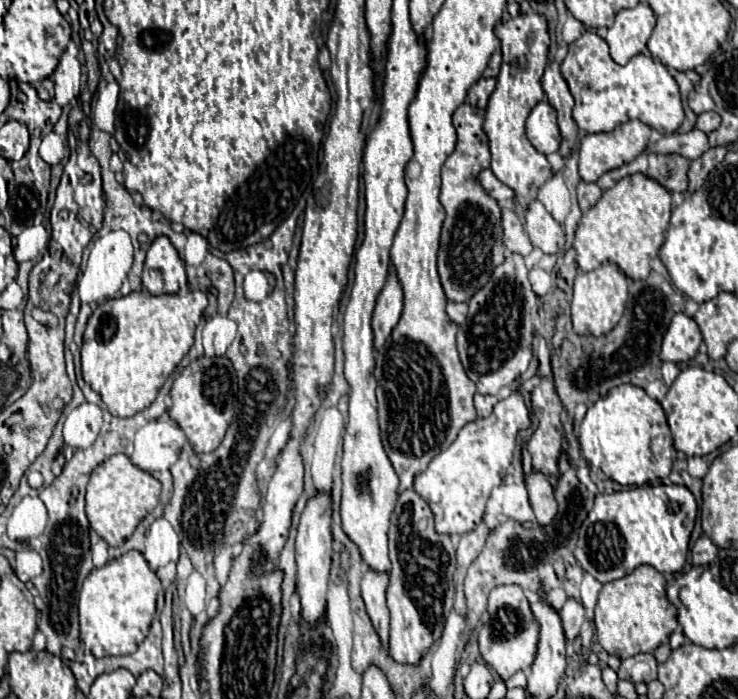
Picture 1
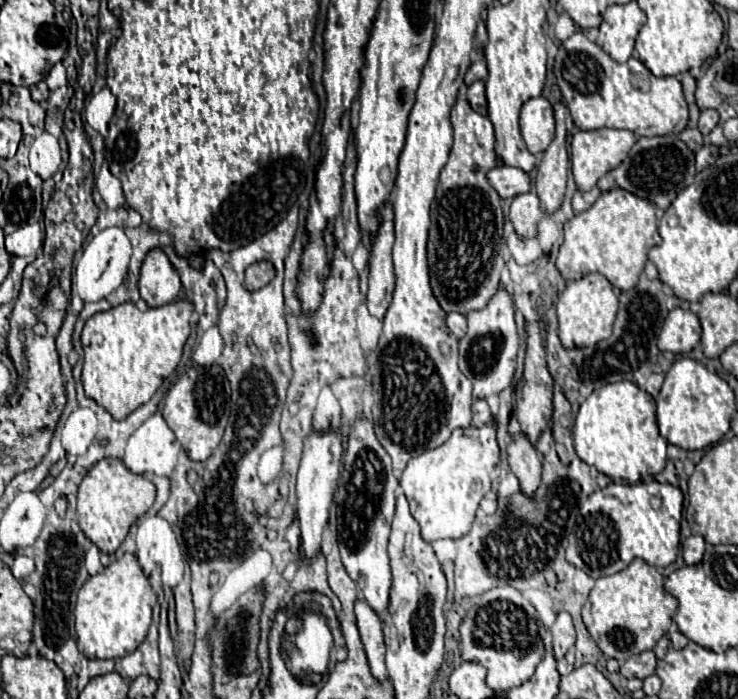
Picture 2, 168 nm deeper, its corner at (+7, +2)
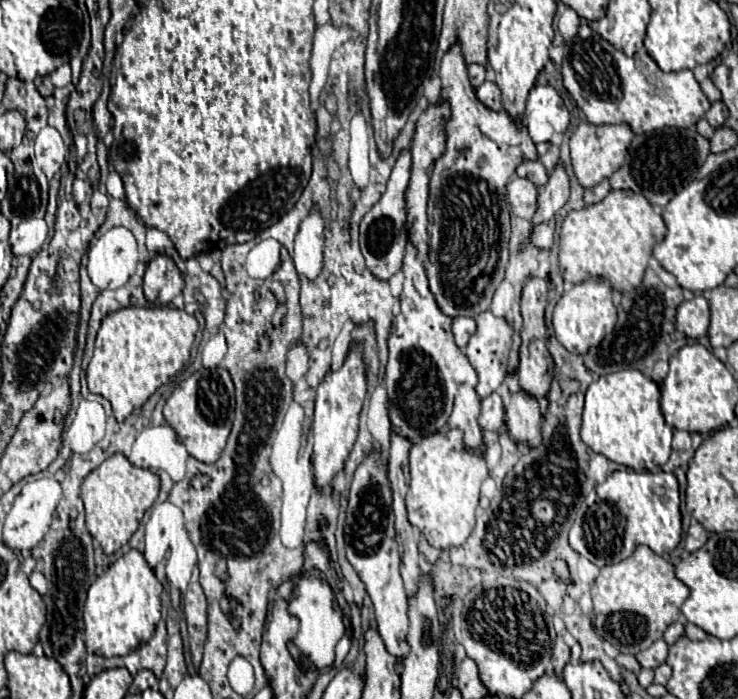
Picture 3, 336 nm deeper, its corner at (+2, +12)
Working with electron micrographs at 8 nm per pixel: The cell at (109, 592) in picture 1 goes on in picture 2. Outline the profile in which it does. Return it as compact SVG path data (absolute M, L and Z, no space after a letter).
M133 554L109 564L101 574L91 576L79 590L75 606L77 646L87 658L119 658L131 654L145 638L151 624L151 608L157 600L149 578Z

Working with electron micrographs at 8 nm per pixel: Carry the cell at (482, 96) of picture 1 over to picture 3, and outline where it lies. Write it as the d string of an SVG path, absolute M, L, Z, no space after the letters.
M484 82L484 84L476 90L476 96L478 96L478 100L480 100L486 108L504 110L504 108L502 108L502 94L500 94L500 88L498 88L494 82Z

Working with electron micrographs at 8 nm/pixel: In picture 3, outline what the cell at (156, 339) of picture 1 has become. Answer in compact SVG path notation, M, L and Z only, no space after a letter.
M128 306L118 312L108 314L102 320L102 328L96 338L96 350L86 368L88 390L92 394L104 396L112 404L116 420L124 422L134 412L134 408L140 408L162 384L166 384L176 372L180 372L180 368L190 358L190 350L192 350L196 332L198 332L196 318L186 314L184 310L170 308L170 306L156 306L156 308Z

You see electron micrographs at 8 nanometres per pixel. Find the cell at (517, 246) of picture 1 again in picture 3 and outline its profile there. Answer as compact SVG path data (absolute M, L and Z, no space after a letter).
M554 220L548 224L540 224L534 228L534 234L530 236L530 242L536 248L550 248L554 244Z

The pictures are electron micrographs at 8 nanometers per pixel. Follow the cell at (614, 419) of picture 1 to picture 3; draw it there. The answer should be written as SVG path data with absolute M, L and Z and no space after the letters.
M620 370L592 382L586 390L582 440L598 454L604 454L612 462L624 464L634 470L652 470L654 466L666 464L672 448L672 428L666 424L660 410L660 388L654 380L646 378L640 370Z

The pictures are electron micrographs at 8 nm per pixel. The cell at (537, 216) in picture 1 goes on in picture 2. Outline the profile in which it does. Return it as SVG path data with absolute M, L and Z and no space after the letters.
M531 192L519 194L513 198L509 216L511 216L511 222L515 226L515 232L523 238L535 238L537 226L545 218L537 194L531 194Z

